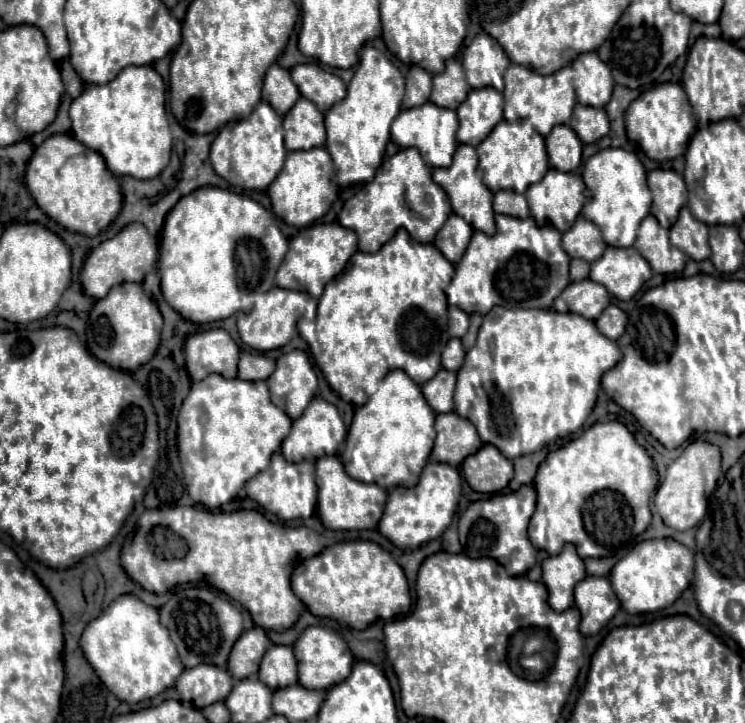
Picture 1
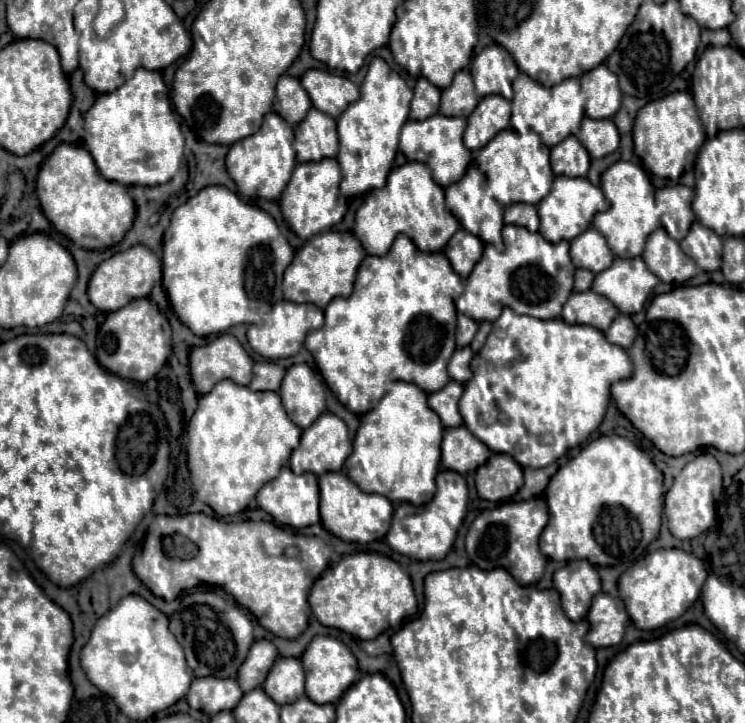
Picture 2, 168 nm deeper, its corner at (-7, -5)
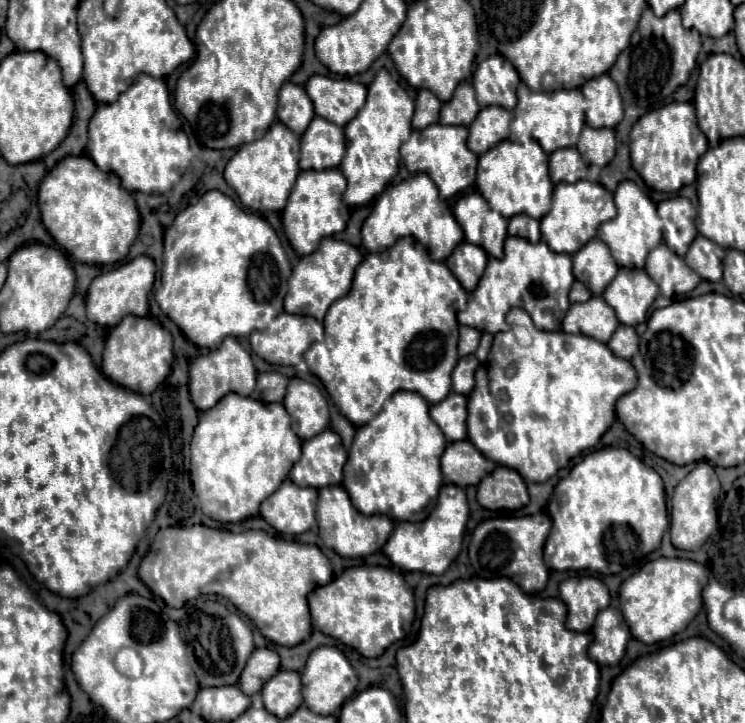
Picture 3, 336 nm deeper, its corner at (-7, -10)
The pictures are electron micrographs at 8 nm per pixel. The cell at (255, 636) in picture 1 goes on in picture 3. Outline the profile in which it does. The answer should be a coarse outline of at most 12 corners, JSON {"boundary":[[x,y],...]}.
{"boundary":[[257,648],[247,660],[239,688],[253,696],[275,672],[279,654]]}

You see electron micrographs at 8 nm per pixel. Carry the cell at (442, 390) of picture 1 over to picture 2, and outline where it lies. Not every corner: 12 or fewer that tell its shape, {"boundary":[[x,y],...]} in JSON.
{"boundary":[[449,381],[429,393],[443,427],[463,423],[457,401],[463,385]]}

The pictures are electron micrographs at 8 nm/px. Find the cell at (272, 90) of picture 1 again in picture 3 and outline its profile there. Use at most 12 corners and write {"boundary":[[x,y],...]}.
{"boundary":[[303,86],[281,88],[277,118],[297,136],[315,118]]}

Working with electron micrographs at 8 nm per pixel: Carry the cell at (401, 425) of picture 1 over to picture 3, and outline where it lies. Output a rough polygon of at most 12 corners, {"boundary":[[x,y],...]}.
{"boundary":[[417,392],[357,428],[343,488],[365,516],[423,522],[445,436]]}

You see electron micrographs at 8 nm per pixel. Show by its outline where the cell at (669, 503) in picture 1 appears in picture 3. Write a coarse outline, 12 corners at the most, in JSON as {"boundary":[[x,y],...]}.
{"boundary":[[699,462],[671,498],[671,542],[699,550],[719,528],[721,484]]}

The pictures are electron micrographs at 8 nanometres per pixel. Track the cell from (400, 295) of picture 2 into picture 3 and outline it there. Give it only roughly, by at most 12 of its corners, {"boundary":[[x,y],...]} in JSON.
{"boundary":[[421,242],[367,254],[309,370],[355,426],[437,404],[469,294]]}

